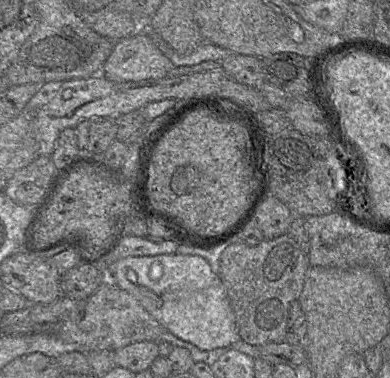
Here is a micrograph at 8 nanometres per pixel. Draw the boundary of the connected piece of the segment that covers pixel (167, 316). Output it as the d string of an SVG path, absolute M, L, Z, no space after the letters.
M159 254L154 256L128 256L121 258L111 264L108 268L102 268L106 273L106 278L112 280L118 287L127 291L129 294L134 296L139 303L149 312L149 314L154 317L166 330L171 332L173 335L179 339L189 342L201 350L212 350L215 348L230 347L233 343L240 340L235 315L231 307L229 298L226 293L226 289L220 279L220 277L215 274L210 264L206 259L197 255L181 255L181 254Z

